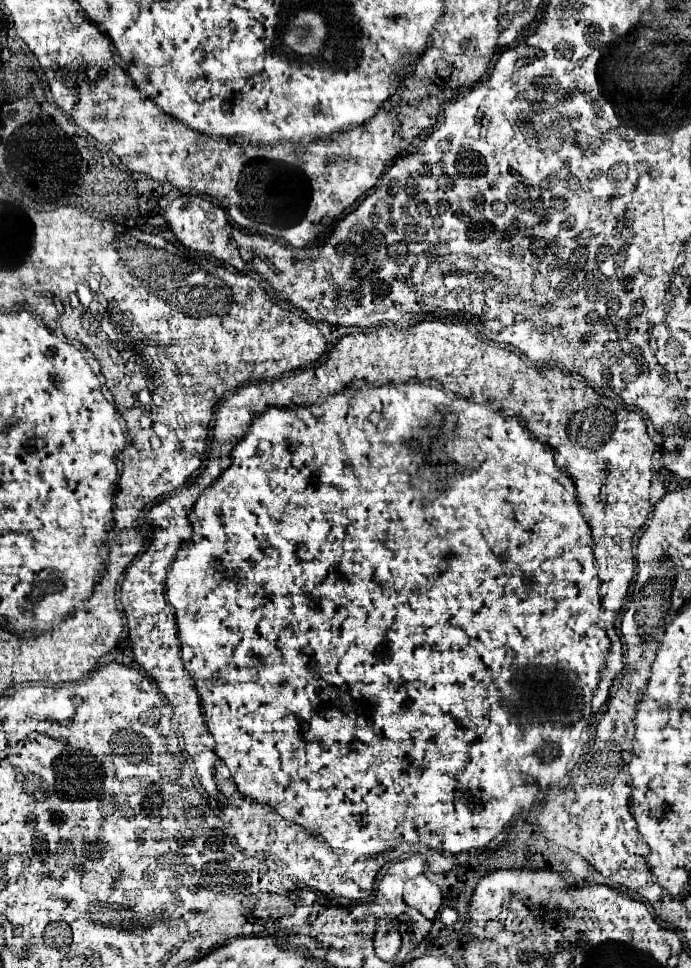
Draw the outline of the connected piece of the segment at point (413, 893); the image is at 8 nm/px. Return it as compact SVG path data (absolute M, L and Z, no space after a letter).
M419 874L405 882L403 900L407 906L415 906L425 918L433 920L443 902L443 892L435 882L427 880L427 876Z

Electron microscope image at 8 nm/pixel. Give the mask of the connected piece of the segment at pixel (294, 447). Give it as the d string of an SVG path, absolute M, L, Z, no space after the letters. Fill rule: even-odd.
M435 320L435 322L419 322L419 324L415 324L415 326L411 326L411 328L409 328L409 330L397 330L397 328L391 328L391 326L379 326L379 328L377 328L377 330L373 330L373 332L367 332L367 334L351 334L351 336L343 336L343 338L341 338L341 340L339 340L339 342L337 342L337 346L335 346L335 348L333 348L333 350L331 350L331 354L329 354L329 356L327 356L327 360L323 360L323 362L319 362L319 364L317 364L317 366L315 366L315 368L313 368L313 370L311 370L311 368L301 368L301 370L295 370L295 372L291 372L291 374L285 374L285 376L281 376L281 378L277 378L277 380L271 380L271 382L259 382L259 384L249 384L249 386L243 386L243 388L241 388L241 390L237 390L237 392L235 392L235 394L233 394L233 396L231 396L231 398L227 398L227 400L225 400L225 402L223 402L223 406L221 406L221 410L219 410L219 412L217 412L217 418L215 418L215 426L213 426L213 440L211 440L211 444L209 444L209 456L215 456L215 458L211 458L211 460L209 460L209 464L207 464L207 468L205 468L205 470L203 470L203 474L201 474L201 476L199 476L199 480L195 480L195 482L193 482L193 484L191 484L191 486L187 486L187 488L183 488L183 490L179 490L179 492L175 492L175 494L173 494L173 496L169 496L169 498L167 498L167 500L163 500L163 502L159 502L159 504L155 504L155 506L153 506L153 508L151 508L151 512L149 512L149 514L147 514L147 520L149 520L149 522L151 522L151 524L153 524L153 538L151 538L151 544L149 544L149 546L147 546L147 550L145 550L145 552L143 552L143 554L141 554L141 558L137 558L137 560L135 560L135 562L133 562L133 564L131 564L131 566L129 566L129 568L127 568L127 574L125 574L125 580L123 580L123 586L121 586L121 602L123 602L123 610L125 610L125 616L127 616L127 630L128 630L128 637L127 637L127 638L128 638L128 639L127 639L127 641L126 641L126 642L122 642L122 640L121 640L121 641L120 641L120 643L119 643L119 644L118 644L118 645L117 645L117 646L116 646L116 647L115 647L115 648L114 648L114 649L113 649L113 650L112 650L112 651L111 651L111 652L119 652L119 660L120 660L120 658L121 658L121 657L120 657L120 656L129 656L129 657L131 657L131 658L124 658L124 657L122 657L122 658L123 658L123 661L135 661L135 662L132 662L132 663L138 663L138 665L136 665L136 666L135 666L135 667L132 667L132 666L131 666L131 665L130 665L130 666L128 666L128 665L125 665L125 664L124 664L124 663L122 663L122 662L119 662L119 661L118 661L118 662L116 662L116 661L112 661L112 662L110 662L110 663L108 663L108 664L113 664L113 662L115 662L115 664L121 664L121 666L127 666L127 668L131 668L131 670L137 670L137 672L141 672L141 674L143 674L143 676L147 676L147 678L149 678L149 680L151 680L151 682L153 682L153 684L155 684L155 688L159 688L159 690L161 690L161 694L163 694L163 696L165 696L165 698L167 698L167 702L169 702L169 704L171 704L171 708L173 708L173 718L177 718L177 722L179 722L179 728L181 728L181 734L183 734L183 738L185 738L185 742L187 742L187 750L189 750L189 756L191 756L191 758L193 758L193 762L195 762L195 768L197 768L197 776L199 776L199 782L201 782L201 786L203 786L203 788L205 788L205 790L207 790L207 792L209 792L209 796L215 796L215 800L217 800L217 802L219 802L219 804L221 804L221 810L223 810L223 818L225 818L225 822L227 822L227 824L231 824L231 828L233 828L233 830L235 830L235 834L239 834L239 836L243 836L243 838L245 838L245 840L251 840L251 842L253 842L253 844L255 844L255 846L257 846L257 850L269 850L269 852L273 852L273 854L277 854L277 856L287 856L287 866L289 866L289 870L291 870L291 872L293 872L293 874L295 874L295 876L299 876L299 882L301 882L301 884L307 884L307 886L309 886L309 888L317 888L317 890L319 890L319 892L325 892L325 894L327 894L327 876L315 876L315 872L337 872L337 850L333 850L333 848L343 848L343 850L347 850L347 852L355 852L355 854L359 854L359 856L367 856L367 854L379 854L379 852L387 852L387 850L391 850L391 848L395 848L395 846L399 846L399 844L401 844L401 842L427 842L427 846L429 846L429 848L435 848L435 850L451 850L451 854L461 854L461 852L469 852L469 850L473 850L473 848L483 848L483 846L487 846L487 844L489 844L489 842L491 842L491 840L493 840L493 838L495 838L495 836L497 836L497 834L499 834L499 832L501 832L501 830L503 830L503 828L505 828L505 826L507 826L507 824L509 824L509 822L511 822L511 818L513 818L513 816L517 816L517 815L518 815L518 814L520 814L520 813L522 813L522 812L527 812L527 811L529 811L529 810L530 810L530 809L531 809L531 808L532 808L532 807L534 807L534 806L535 806L535 805L536 805L536 804L538 804L538 803L539 803L539 801L540 801L540 799L539 799L539 798L541 798L541 796L540 796L540 794L539 794L539 792L543 792L543 790L545 790L545 788L549 788L549 786L551 786L551 784L552 784L552 785L553 785L553 786L563 786L563 776L565 776L565 772L563 772L563 770L565 770L565 766L563 766L563 764L567 764L567 762L565 762L565 760L563 760L563 758L569 758L569 756L573 756L573 752L575 752L575 750L577 750L577 748L575 748L575 746L579 746L579 744L581 744L581 734L583 734L583 730L585 730L585 728L587 728L587 722L589 722L589 716L590 716L590 717L591 717L591 716L592 716L592 717L593 717L593 716L594 716L594 715L595 715L595 714L596 714L596 713L595 713L595 712L594 712L594 711L592 711L592 699L593 699L593 694L594 694L594 692L595 692L595 690L596 690L596 688L597 688L597 690L607 690L607 688L609 688L609 686L607 686L607 684L609 684L609 682L611 682L611 680L613 680L613 674L617 674L617 672L619 672L619 670L621 670L621 664L623 664L623 662L621 662L621 642L619 642L619 636L618 636L618 635L617 635L617 634L616 634L616 631L615 631L615 620L617 620L617 616L619 616L619 612L621 612L621 608L623 608L623 604L629 604L629 602L631 602L631 598L633 598L633 590L635 590L635 578L637 578L637 560L635 560L635 558L637 558L637 544L639 544L639 540L641 540L641 536L643 536L643 532L645 532L645 529L644 529L644 531L642 531L642 529L643 529L643 527L641 527L641 526L643 526L643 524L645 524L645 520L647 520L647 516L648 516L648 520L649 520L649 516L651 516L651 514L653 514L653 508L654 508L654 507L655 507L655 504L657 504L657 502L659 502L659 500L661 500L661 498L662 498L662 497L657 497L657 498L651 498L651 487L650 487L650 504L649 504L649 486L651 486L651 466L653 466L653 462L651 462L651 456L653 456L653 450L655 450L655 444L653 444L653 440L651 440L651 438L649 438L649 434L647 434L647 430L645 430L645 422L643 422L643 416L641 416L641 414L637 414L637 412L635 412L635 410L631 410L631 408L627 408L627 406L625 406L625 404L623 404L623 402L621 402L621 400L617 400L617 398L611 398L611 396L605 396L605 394L599 394L599 392L597 392L597 390L595 390L595 388L593 388L593 386L589 386L589 384L587 384L587 382L585 382L585 380L581 380L581 378L577 378L577 376L571 376L571 374L565 374L565 372L561 372L561 370L559 370L559 368L555 368L555 366L539 366L539 370L537 370L537 366L535 366L535 364L531 364L531 362L527 362L527 360L523 360L523 358L521 358L521 356L519 356L519 354L515 354L515 352L511 352L511 350L507 350L507 348L503 348L503 346L497 346L497 344L491 344L491 342L485 342L485 340L481 340L481 338L479 338L479 334L477 334L477 332L475 332L475 330L471 330L471 328L469 328L469 326L465 326L465 324L449 324L449 322L439 322L439 320ZM551 448L553 448L553 450L555 450L555 452L557 452L557 454L559 454L559 456L565 456L565 458L567 458L567 462L569 462L569 466L571 466L571 472L569 472L569 476L571 476L571 478L573 478L573 482L575 482L575 484L571 484L571 478L569 478L569 476L567 476L567 474L565 474L565 472L563 472L563 470L561 470L561 468L557 468L557 464L555 464L555 460L553 460L553 452L551 452ZM229 454L231 454L231 466L229 466L229 468L227 468L227 470L225 470L225 472L223 472L223 468L225 468L225 466L223 466L223 464L221 464L221 462L217 462L217 460L221 460L221 458L219 458L219 456L229 456ZM427 454L445 454L445 456L447 456L447 458L431 458L431 456L427 456Z

